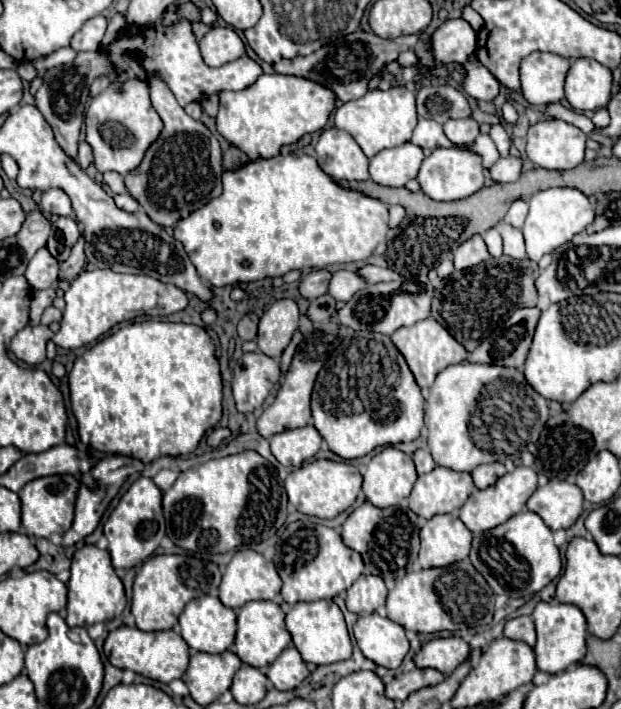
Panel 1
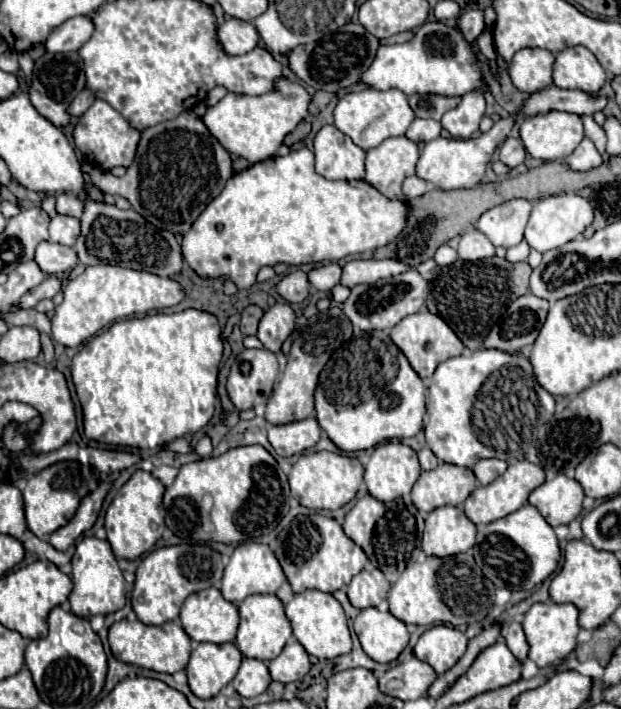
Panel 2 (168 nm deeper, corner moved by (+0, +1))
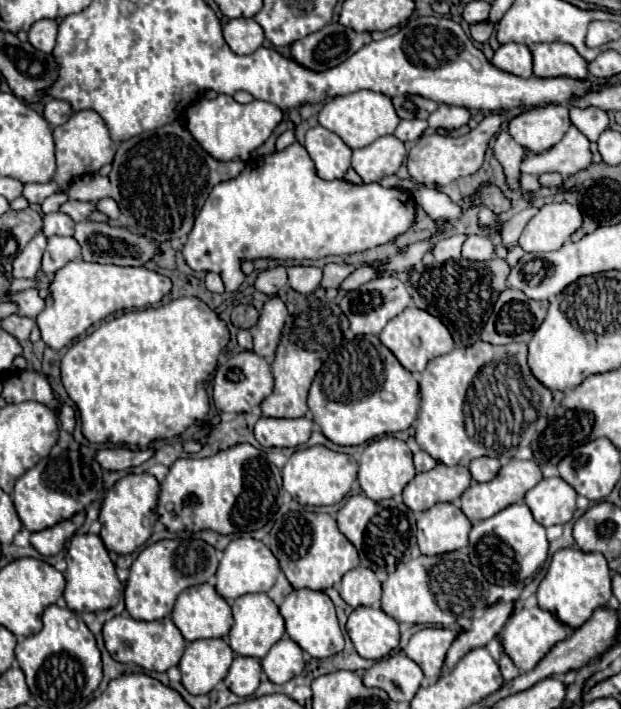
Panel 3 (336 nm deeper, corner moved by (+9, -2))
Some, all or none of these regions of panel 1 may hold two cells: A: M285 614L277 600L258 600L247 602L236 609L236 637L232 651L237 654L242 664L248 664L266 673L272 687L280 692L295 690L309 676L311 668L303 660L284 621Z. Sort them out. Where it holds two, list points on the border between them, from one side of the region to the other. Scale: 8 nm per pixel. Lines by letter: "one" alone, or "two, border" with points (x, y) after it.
A: two, border (290, 643), (277, 657), (264, 671)

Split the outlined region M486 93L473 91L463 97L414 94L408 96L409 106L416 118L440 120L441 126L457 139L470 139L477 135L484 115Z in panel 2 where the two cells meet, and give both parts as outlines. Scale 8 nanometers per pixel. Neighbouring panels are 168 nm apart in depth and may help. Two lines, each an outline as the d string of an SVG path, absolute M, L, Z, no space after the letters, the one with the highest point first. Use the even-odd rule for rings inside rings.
M473 91L461 97L461 101L455 109L450 109L441 117L440 123L450 135L457 139L470 139L477 135L484 115L486 93Z
M414 94L408 96L409 106L415 112L416 118L431 118L441 120L445 112L455 109L461 97L444 97L443 95Z

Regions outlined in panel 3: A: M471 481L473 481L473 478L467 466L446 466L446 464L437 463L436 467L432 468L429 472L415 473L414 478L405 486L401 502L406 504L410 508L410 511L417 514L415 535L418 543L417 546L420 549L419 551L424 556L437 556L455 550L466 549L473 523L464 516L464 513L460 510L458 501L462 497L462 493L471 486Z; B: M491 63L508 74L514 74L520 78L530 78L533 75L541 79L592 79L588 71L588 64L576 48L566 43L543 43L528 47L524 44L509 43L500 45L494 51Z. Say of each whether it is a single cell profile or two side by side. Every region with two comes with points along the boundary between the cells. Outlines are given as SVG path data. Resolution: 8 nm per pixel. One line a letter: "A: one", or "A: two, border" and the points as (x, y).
A: two, border (457, 503), (434, 503), (417, 515)
B: two, border (531, 47), (532, 61), (533, 74)

